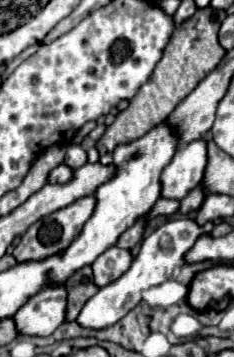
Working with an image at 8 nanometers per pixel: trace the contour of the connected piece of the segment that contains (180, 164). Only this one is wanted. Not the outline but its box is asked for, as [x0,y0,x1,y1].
[161,140,207,200]

